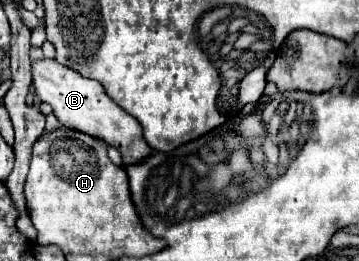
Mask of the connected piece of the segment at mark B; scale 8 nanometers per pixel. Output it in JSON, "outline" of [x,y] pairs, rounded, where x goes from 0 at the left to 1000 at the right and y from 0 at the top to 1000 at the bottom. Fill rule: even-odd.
{"outline":[[[131,222],[92,230],[86,284],[92,284],[97,360],[109,368],[109,383],[131,391],[148,414],[148,437],[181,490],[209,490],[220,506],[281,529],[298,552],[331,567],[331,582],[343,598],[343,628],[376,628],[376,621],[409,605],[415,582],[426,582],[398,529],[393,475],[370,444],[343,429],[298,368],[292,337],[270,307],[220,291],[220,276],[164,245],[159,230],[131,230]]]}

